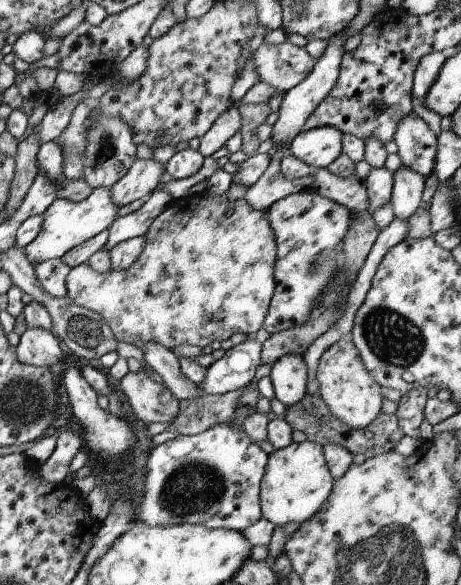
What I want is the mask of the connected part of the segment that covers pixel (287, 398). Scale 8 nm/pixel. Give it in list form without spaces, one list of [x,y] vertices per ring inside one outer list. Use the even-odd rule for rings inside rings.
[[[298,353],[281,356],[272,365],[270,378],[275,397],[287,407],[308,392],[306,361]]]

